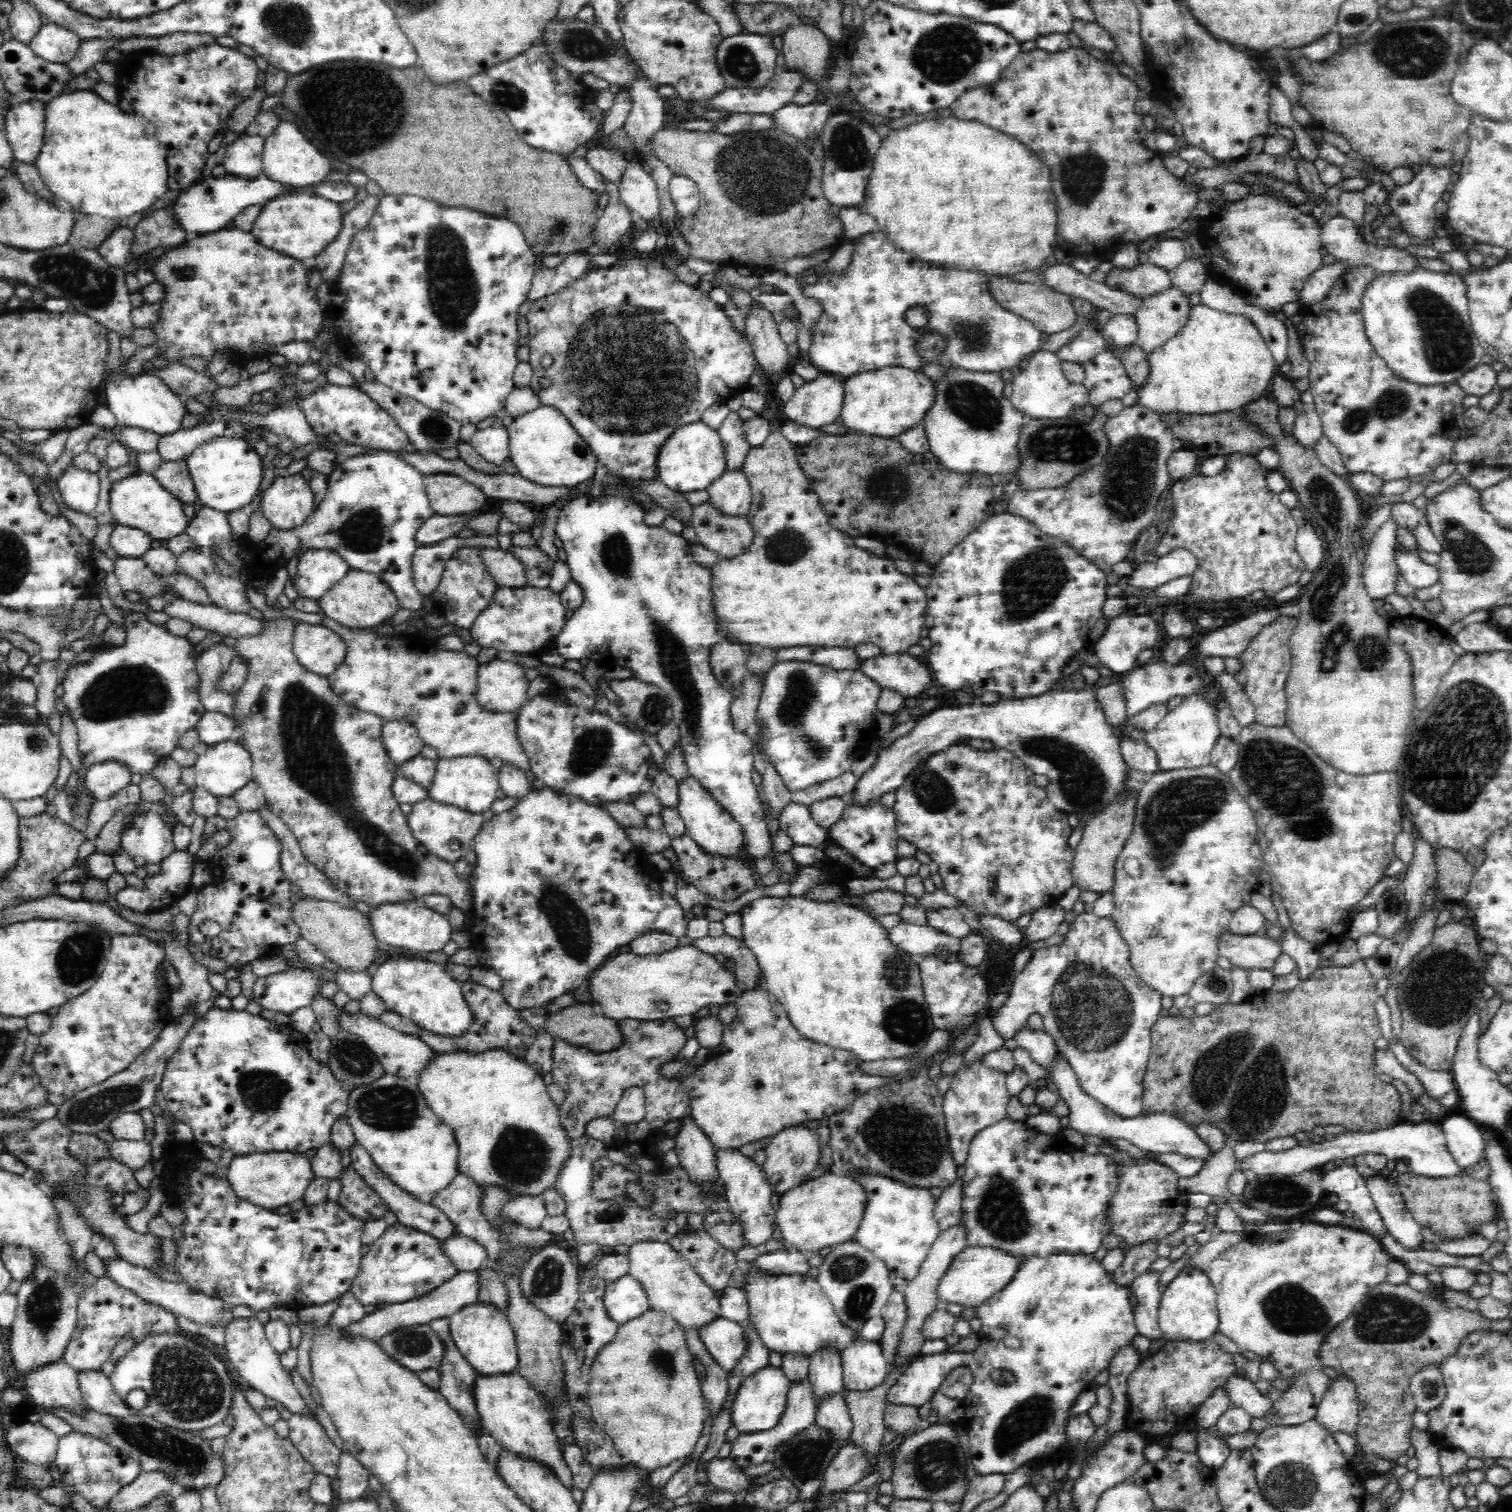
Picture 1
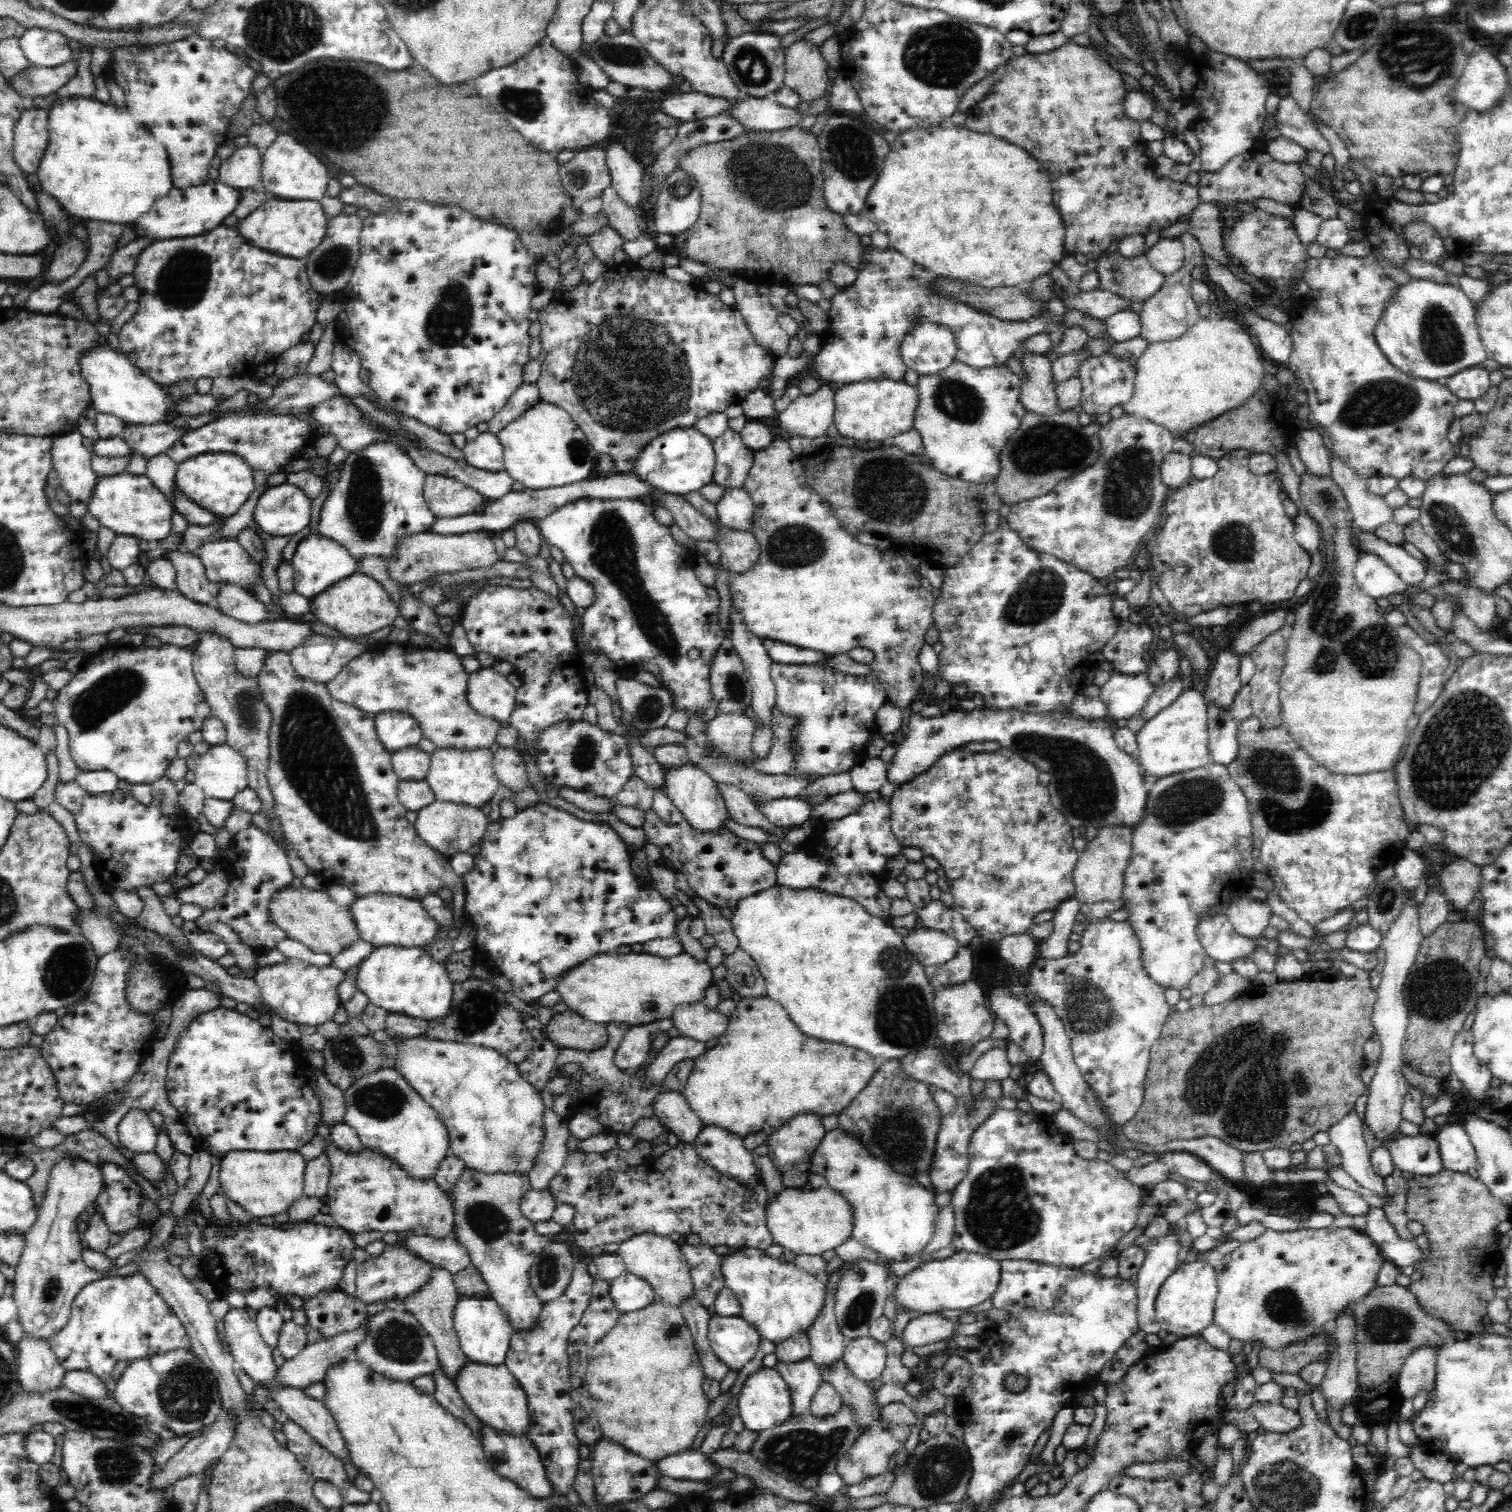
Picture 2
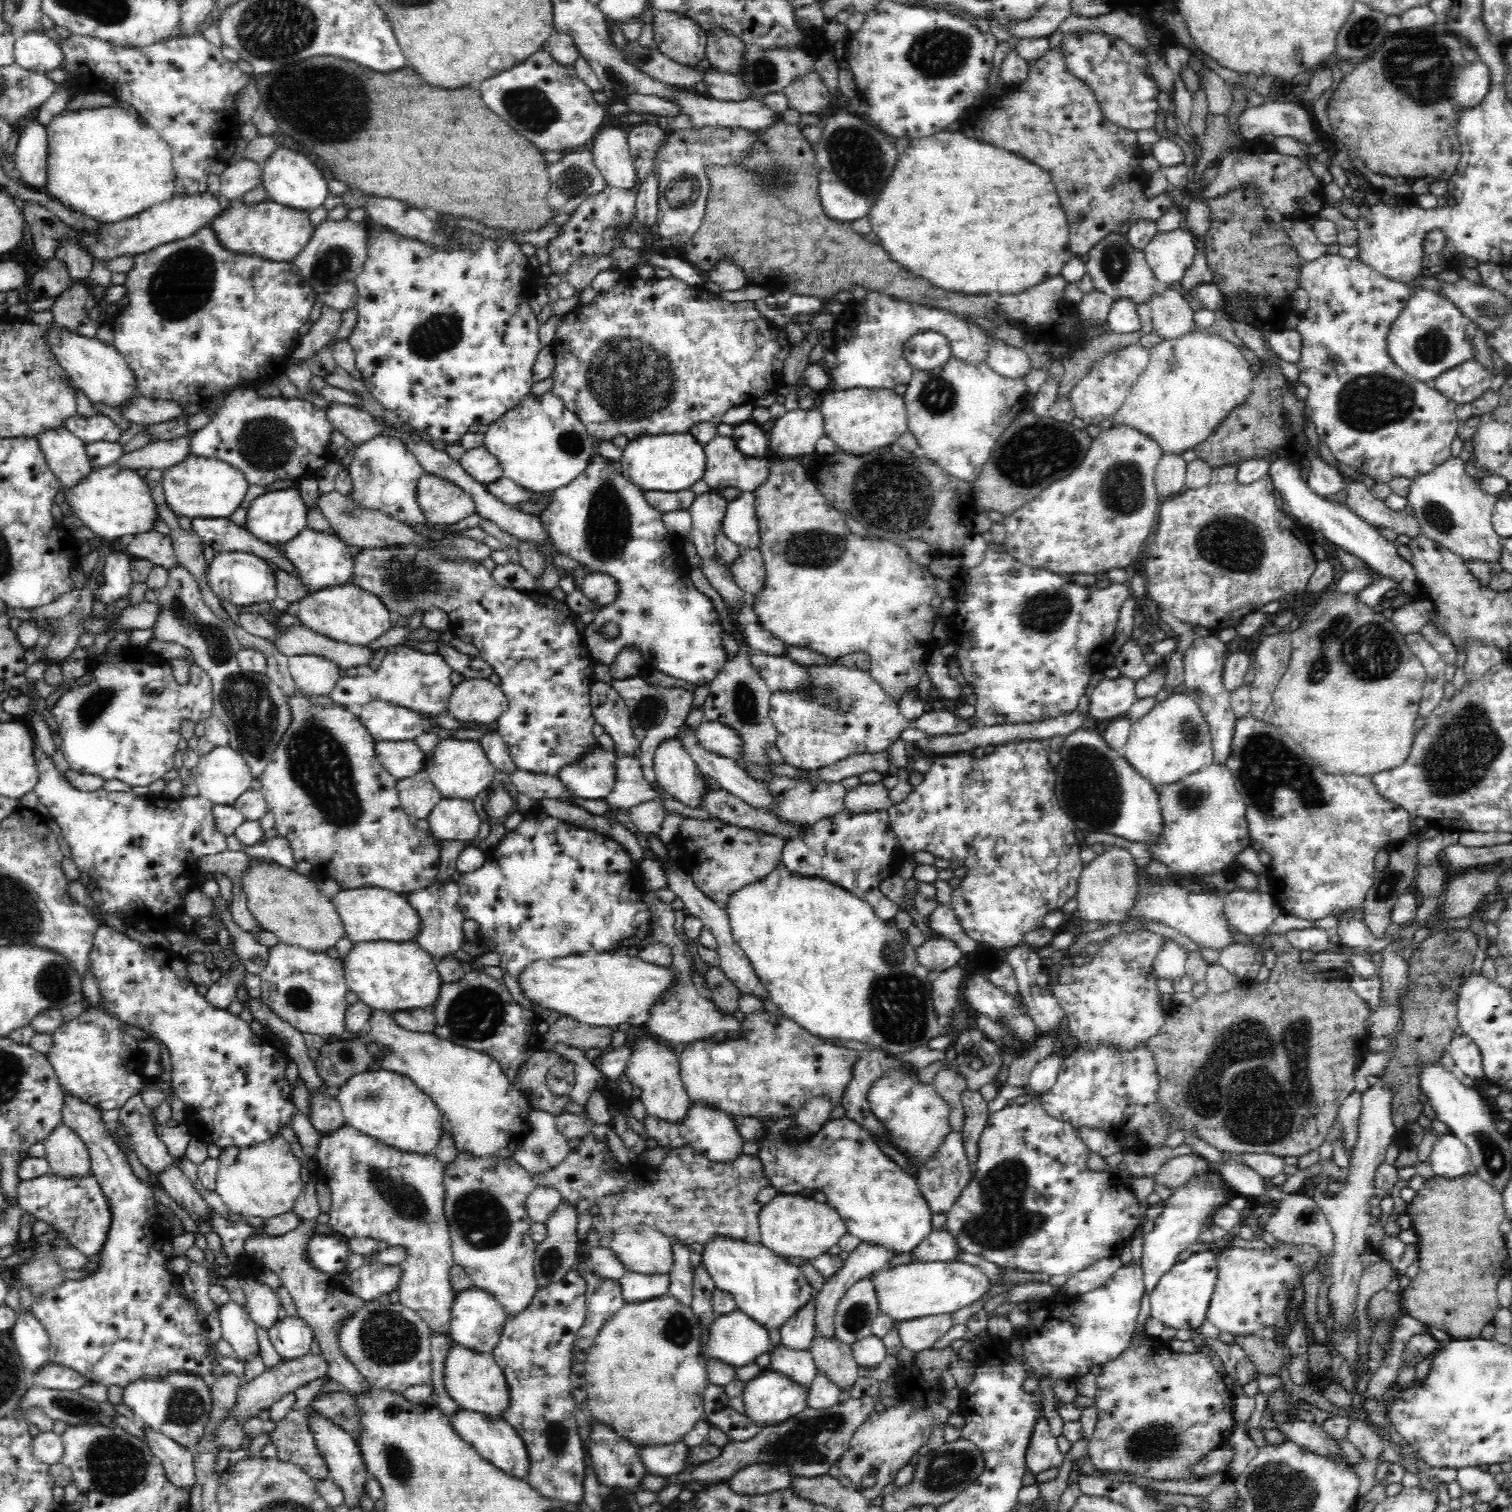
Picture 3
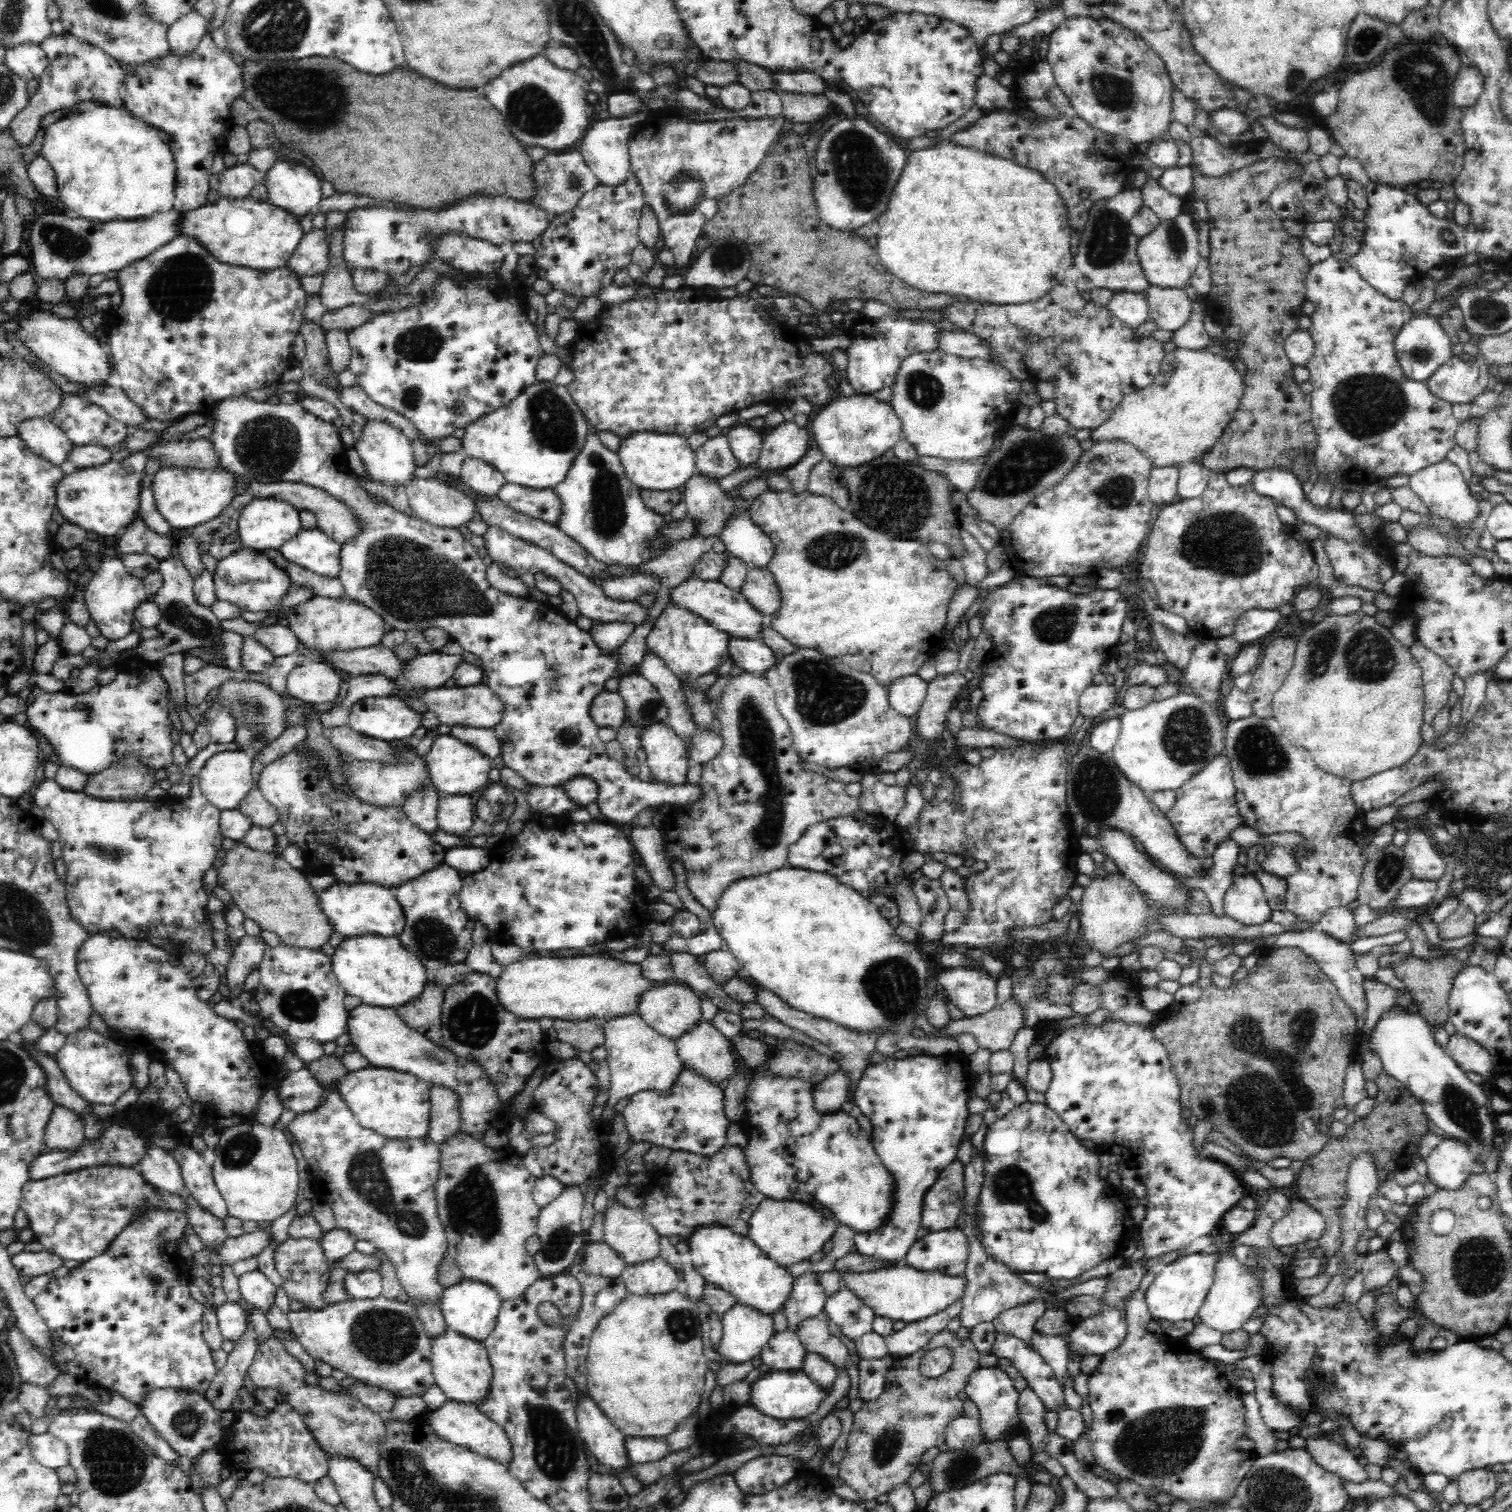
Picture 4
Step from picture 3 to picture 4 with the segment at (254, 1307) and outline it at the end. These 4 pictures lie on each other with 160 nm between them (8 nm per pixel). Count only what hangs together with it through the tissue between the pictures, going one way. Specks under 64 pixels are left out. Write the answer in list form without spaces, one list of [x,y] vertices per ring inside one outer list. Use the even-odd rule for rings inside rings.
[[[260,1270],[246,1272],[239,1277],[239,1290],[242,1297],[248,1304],[260,1308],[264,1313],[275,1304],[275,1293],[277,1286],[270,1283],[270,1280]]]

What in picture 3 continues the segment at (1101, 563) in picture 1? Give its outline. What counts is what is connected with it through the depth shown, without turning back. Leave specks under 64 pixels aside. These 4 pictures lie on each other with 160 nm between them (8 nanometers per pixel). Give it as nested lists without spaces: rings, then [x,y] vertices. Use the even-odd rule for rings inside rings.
[[[1119,425],[1100,431],[1084,460],[1068,476],[1056,480],[1034,500],[1003,518],[1007,552],[1022,564],[1064,575],[1106,573],[1111,568],[1125,568],[1138,557],[1152,524],[1157,520],[1156,512],[1162,500],[1156,493],[1153,480],[1161,456],[1159,444],[1139,429]]]

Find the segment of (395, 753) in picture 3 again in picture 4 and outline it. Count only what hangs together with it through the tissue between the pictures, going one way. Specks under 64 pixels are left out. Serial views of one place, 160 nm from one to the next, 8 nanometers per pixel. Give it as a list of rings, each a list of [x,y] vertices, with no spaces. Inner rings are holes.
[[[347,723],[343,726],[332,726],[326,733],[334,749],[340,751],[341,756],[352,756],[358,761],[380,761],[392,763],[395,753],[400,748],[392,748],[387,741],[370,738],[369,736],[353,731]]]

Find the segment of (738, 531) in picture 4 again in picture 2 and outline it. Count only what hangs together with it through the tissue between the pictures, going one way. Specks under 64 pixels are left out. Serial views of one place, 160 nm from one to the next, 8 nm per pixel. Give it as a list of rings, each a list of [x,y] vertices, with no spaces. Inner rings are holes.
[[[727,488],[715,505],[716,516],[724,527],[753,532],[755,506],[746,489]]]

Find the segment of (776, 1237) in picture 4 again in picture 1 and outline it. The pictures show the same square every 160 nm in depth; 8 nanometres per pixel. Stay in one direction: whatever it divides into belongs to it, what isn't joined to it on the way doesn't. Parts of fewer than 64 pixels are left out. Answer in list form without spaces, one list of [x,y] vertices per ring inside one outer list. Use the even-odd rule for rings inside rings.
[[[821,1175],[780,1195],[775,1217],[784,1242],[800,1253],[817,1254],[826,1247],[850,1241],[863,1219],[867,1197],[863,1185],[848,1175]]]

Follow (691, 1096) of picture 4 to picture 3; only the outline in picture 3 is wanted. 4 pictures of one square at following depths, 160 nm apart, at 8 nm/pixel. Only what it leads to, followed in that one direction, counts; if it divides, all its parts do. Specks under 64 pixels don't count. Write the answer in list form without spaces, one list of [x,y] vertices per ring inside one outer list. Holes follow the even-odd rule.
[[[690,1102],[687,1115],[682,1122],[669,1123],[667,1120],[658,1119],[646,1112],[642,1126],[645,1138],[656,1140],[657,1144],[667,1150],[691,1145],[695,1153],[705,1156],[713,1163],[724,1163],[734,1160],[742,1151],[743,1137],[737,1131],[736,1125],[730,1115],[726,1115],[716,1107],[701,1106],[697,1102]]]

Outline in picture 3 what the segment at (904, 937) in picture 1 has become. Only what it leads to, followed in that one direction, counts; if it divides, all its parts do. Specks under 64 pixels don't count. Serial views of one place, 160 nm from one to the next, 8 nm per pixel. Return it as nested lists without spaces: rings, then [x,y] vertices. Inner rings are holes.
[[[944,937],[926,941],[916,952],[920,964],[929,968],[933,974],[956,966],[963,957],[959,946]]]

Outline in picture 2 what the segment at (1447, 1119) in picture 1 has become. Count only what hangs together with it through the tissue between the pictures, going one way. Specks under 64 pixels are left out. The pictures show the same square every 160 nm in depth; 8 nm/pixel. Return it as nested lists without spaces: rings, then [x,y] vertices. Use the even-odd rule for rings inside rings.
[[[1450,1123],[1436,1130],[1434,1136],[1438,1145],[1442,1168],[1452,1172],[1467,1173],[1474,1166],[1476,1155],[1463,1124]]]

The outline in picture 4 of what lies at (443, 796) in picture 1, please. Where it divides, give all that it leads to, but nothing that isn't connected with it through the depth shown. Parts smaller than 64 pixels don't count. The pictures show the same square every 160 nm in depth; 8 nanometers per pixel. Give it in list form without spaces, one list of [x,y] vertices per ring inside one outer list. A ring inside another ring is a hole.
[[[440,734],[432,743],[431,750],[426,754],[424,762],[428,765],[428,771],[432,786],[440,795],[470,795],[480,786],[489,784],[488,774],[497,763],[492,762],[473,745],[464,743],[450,734]]]

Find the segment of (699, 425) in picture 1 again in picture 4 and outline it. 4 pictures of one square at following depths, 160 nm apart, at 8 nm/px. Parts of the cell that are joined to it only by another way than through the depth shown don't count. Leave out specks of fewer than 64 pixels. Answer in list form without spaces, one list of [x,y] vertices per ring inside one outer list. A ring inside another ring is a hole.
[[[634,432],[620,440],[617,455],[628,480],[644,490],[674,490],[686,483],[696,470],[695,451],[676,433]]]

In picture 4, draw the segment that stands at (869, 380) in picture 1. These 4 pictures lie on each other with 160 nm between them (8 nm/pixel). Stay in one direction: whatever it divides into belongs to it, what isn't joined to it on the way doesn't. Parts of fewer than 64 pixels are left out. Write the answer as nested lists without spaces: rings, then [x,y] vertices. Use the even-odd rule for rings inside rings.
[[[856,395],[844,400],[834,400],[828,404],[814,420],[812,420],[812,440],[832,465],[842,468],[856,468],[882,456],[887,450],[902,439],[901,424],[892,406],[886,402],[878,402],[872,395]]]

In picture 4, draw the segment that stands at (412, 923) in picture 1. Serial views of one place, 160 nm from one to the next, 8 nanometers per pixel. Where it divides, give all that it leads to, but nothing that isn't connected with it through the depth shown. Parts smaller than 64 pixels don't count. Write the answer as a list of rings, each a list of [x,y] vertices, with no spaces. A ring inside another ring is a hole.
[[[336,880],[320,894],[319,905],[330,921],[333,932],[340,933],[343,937],[397,937],[404,928],[404,913],[400,903],[396,901],[395,890],[394,887],[384,887],[380,884],[347,884]]]

